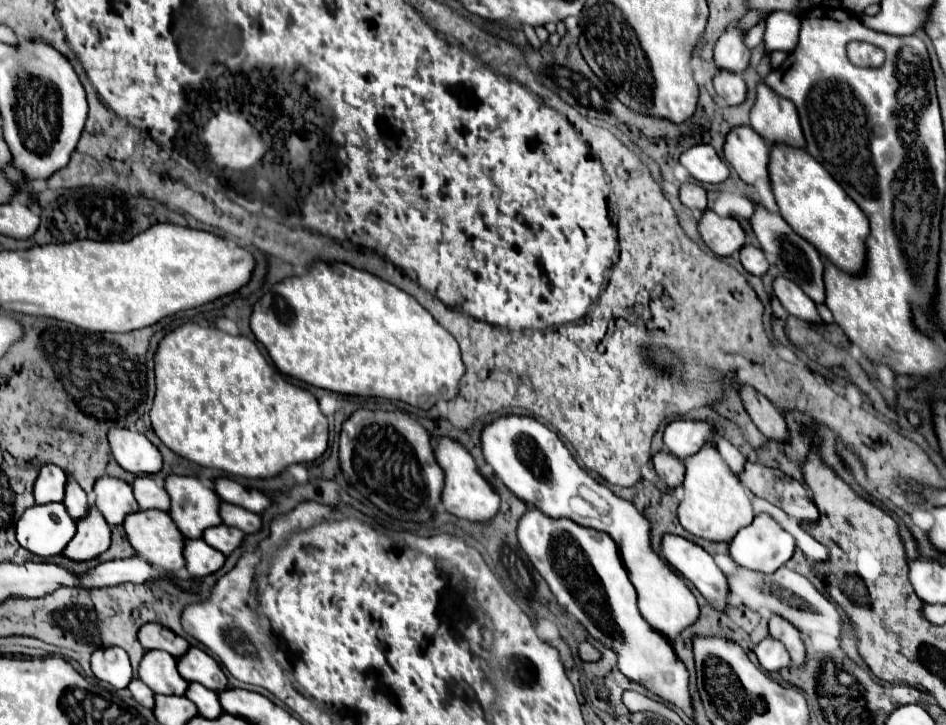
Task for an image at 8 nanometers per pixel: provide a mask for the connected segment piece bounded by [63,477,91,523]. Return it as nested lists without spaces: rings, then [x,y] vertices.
[[[69,477],[69,483],[67,483],[67,495],[65,495],[65,507],[67,507],[67,513],[69,517],[77,523],[81,519],[85,519],[89,515],[89,501],[87,501],[87,495],[85,491]]]

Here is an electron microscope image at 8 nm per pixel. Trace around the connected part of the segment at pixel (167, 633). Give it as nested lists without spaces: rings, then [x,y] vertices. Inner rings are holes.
[[[147,623],[139,629],[139,641],[145,647],[145,651],[153,651],[153,649],[161,649],[171,653],[175,659],[179,659],[181,655],[187,653],[189,643],[175,635],[171,629],[159,625],[159,623]]]

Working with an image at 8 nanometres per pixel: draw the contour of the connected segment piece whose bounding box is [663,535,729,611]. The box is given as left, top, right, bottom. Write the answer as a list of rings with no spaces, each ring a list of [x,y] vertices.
[[[665,535],[663,555],[685,579],[689,579],[699,589],[699,593],[717,611],[725,611],[729,597],[729,583],[725,573],[715,565],[713,557],[705,549],[683,537]]]

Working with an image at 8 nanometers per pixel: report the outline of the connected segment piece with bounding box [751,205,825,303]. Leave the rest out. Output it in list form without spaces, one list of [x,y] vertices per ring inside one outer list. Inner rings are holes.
[[[755,205],[755,215],[751,219],[753,231],[761,243],[761,249],[765,251],[769,263],[777,265],[781,275],[791,279],[793,283],[797,283],[799,287],[803,287],[803,291],[815,301],[815,303],[825,303],[825,287],[823,287],[823,261],[819,257],[817,251],[813,251],[813,247],[803,241],[799,235],[795,235],[795,231],[785,223],[783,217],[767,211],[761,205]]]

